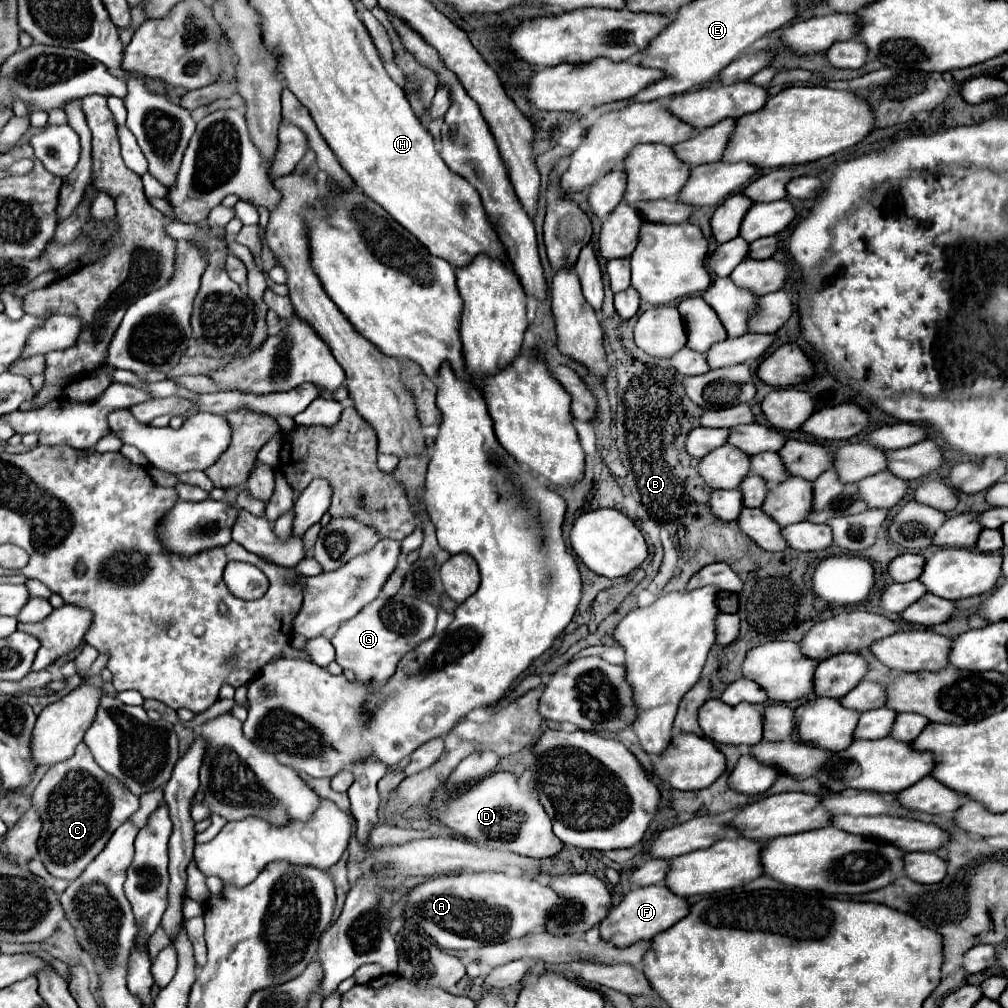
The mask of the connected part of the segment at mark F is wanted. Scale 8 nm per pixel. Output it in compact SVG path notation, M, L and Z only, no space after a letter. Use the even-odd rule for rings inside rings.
M646 885L644 889L632 889L618 907L600 923L600 935L606 941L612 941L616 947L628 947L640 939L652 939L656 933L672 927L676 921L684 919L690 909L686 897L672 893L666 885Z

